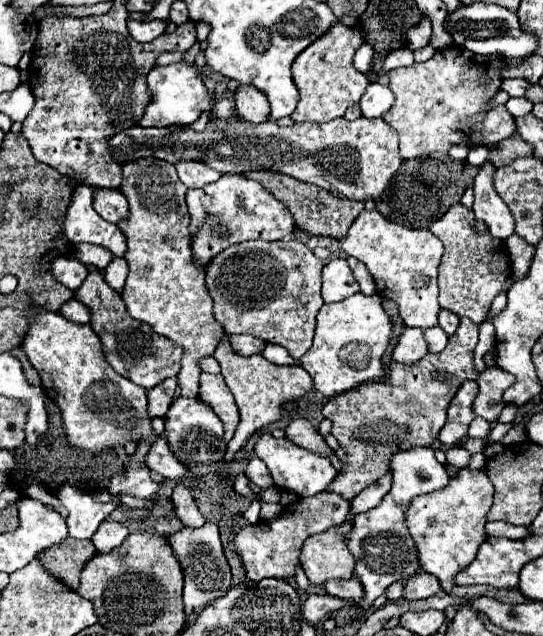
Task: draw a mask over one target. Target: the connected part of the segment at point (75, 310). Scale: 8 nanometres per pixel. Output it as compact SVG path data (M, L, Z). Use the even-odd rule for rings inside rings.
M69 299L67 303L63 303L61 309L59 309L59 313L61 313L65 319L73 321L73 323L89 323L89 321L91 321L91 311L89 311L85 305L77 303L75 299Z

